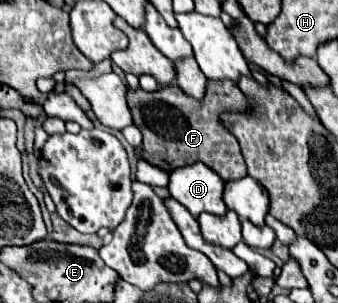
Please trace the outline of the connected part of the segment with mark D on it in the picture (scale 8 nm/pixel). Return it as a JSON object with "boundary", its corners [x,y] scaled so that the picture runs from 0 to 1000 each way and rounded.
{"boundary":[[[604,538],[509,564],[497,630],[568,703],[568,716],[586,716],[604,696],[627,710],[663,710],[675,696],[657,657],[663,597]]]}

